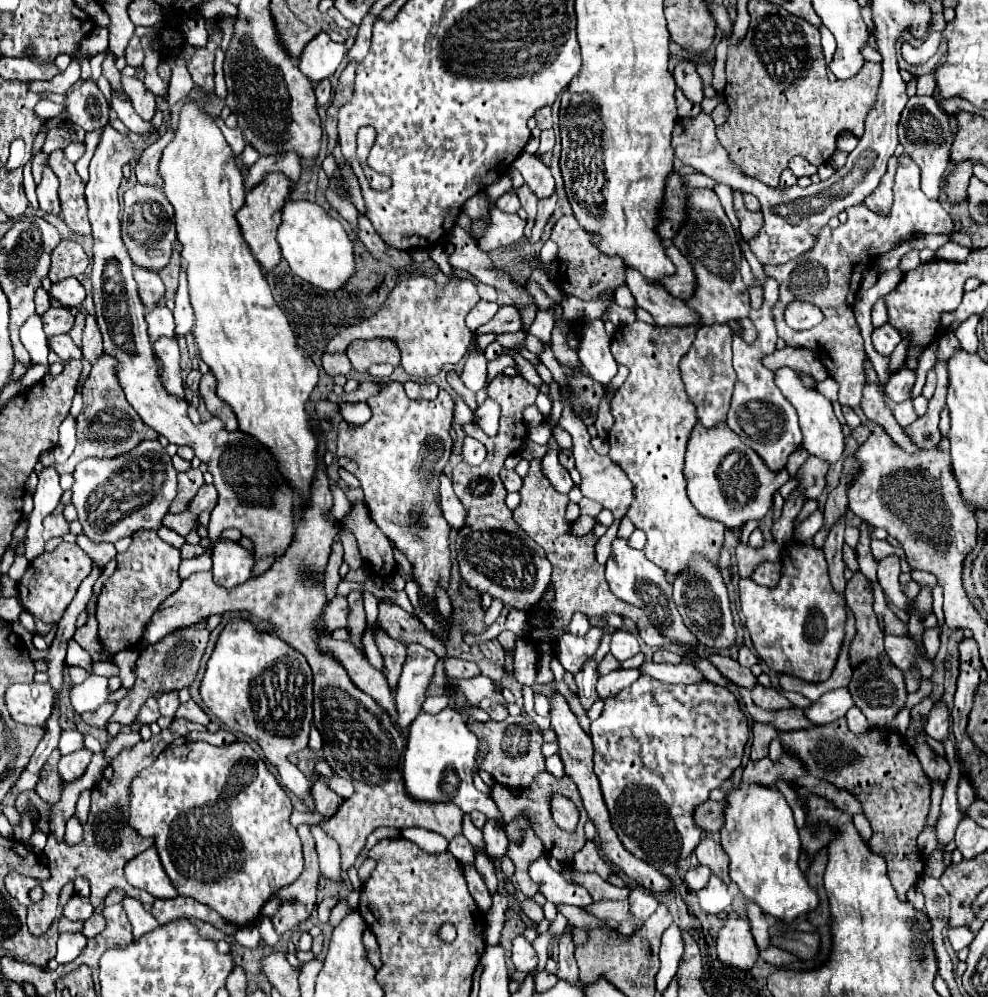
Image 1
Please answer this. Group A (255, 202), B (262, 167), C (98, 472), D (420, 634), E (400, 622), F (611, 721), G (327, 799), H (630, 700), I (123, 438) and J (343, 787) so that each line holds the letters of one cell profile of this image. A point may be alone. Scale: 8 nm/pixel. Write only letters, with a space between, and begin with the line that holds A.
A
B
C
D E
F H
G
I
J

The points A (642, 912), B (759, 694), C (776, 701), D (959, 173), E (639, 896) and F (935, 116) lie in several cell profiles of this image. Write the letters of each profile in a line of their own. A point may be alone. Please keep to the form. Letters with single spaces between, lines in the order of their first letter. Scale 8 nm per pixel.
A E
B C
D
F

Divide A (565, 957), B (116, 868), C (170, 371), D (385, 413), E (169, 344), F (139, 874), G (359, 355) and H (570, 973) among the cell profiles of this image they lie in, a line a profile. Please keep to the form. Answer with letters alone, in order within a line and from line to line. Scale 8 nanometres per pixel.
A H
B
C E
D
F
G

